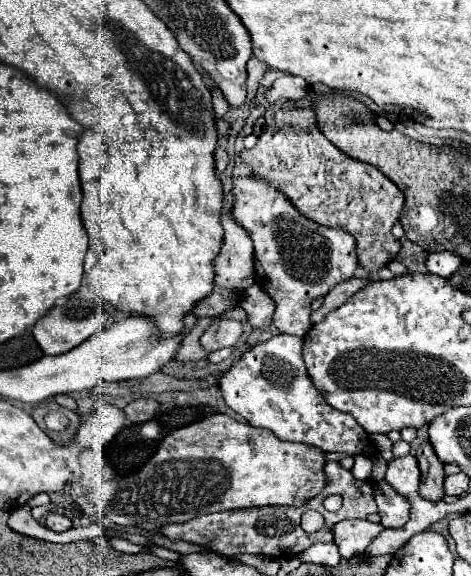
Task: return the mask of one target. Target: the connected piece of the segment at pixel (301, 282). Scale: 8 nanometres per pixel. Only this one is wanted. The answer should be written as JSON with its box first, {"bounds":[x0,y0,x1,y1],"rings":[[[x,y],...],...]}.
{"bounds":[232,175,358,337],"rings":[[[246,175],[232,179],[232,217],[242,225],[256,253],[256,285],[264,289],[276,303],[274,325],[288,335],[304,337],[312,327],[310,305],[314,299],[324,297],[334,285],[348,281],[358,267],[356,243],[342,229],[318,225],[304,217],[294,205],[278,191],[270,189],[262,177]]]}

